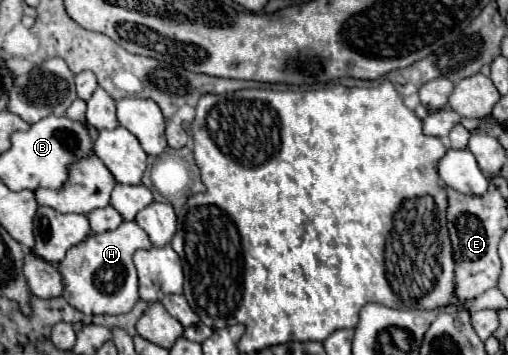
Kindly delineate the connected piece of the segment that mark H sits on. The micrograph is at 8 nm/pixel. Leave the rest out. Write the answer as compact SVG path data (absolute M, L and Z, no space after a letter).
M124 221L118 229L100 235L90 235L82 243L68 249L66 257L58 263L64 279L64 299L86 315L122 315L128 313L138 295L138 275L132 255L138 249L150 249L152 243L142 227Z

